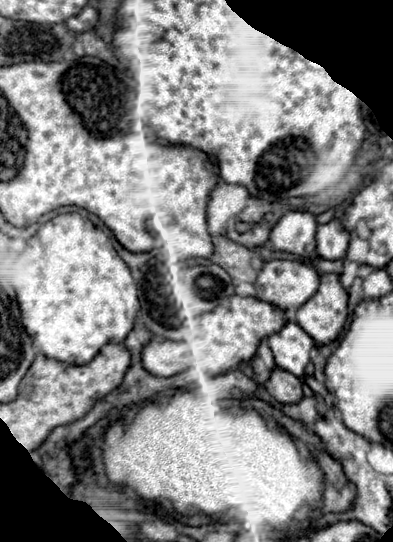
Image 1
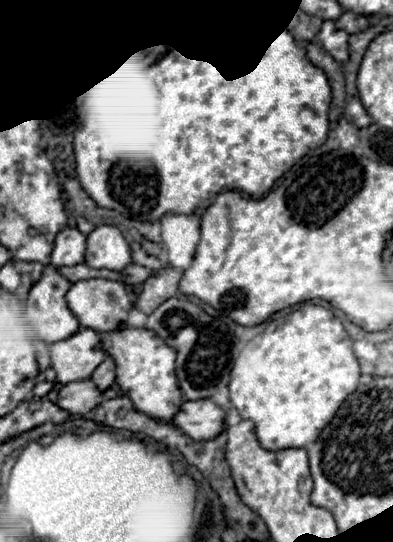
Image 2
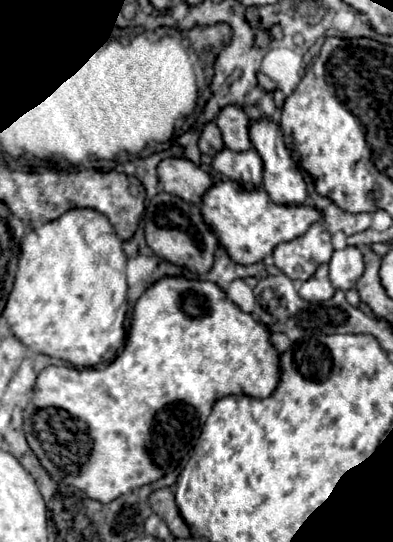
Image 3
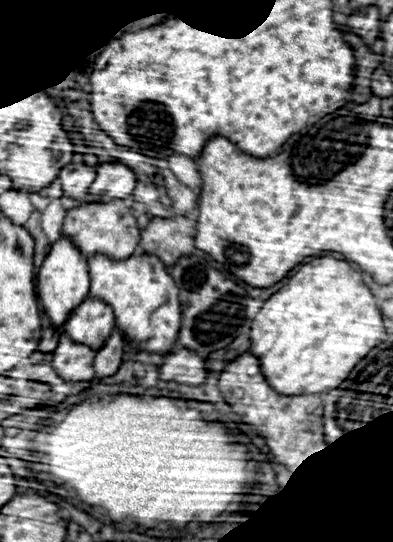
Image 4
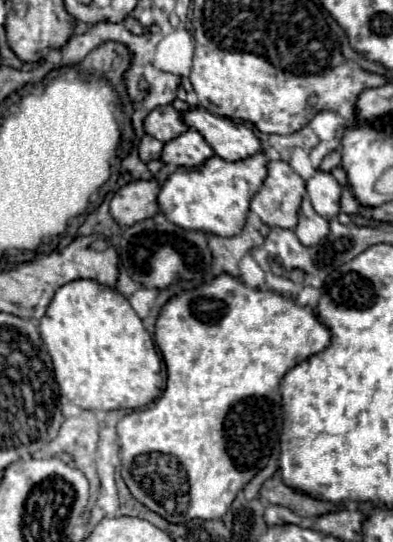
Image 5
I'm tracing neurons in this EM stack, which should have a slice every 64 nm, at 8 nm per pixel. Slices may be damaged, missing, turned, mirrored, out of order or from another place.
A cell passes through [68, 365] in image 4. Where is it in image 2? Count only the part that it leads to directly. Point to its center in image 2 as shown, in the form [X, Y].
[81, 396]

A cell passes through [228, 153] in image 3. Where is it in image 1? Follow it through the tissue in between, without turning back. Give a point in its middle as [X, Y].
[291, 347]

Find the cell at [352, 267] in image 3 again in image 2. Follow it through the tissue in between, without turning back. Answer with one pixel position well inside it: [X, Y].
[70, 245]

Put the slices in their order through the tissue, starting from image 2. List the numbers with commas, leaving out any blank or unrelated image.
2, 1, 4, 5, 3

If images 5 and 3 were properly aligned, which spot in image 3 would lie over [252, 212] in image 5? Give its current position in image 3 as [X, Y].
[268, 255]

